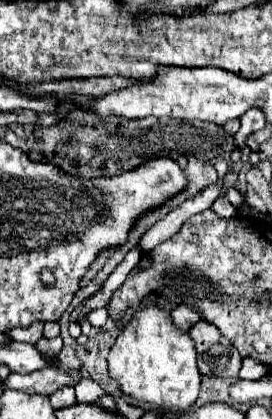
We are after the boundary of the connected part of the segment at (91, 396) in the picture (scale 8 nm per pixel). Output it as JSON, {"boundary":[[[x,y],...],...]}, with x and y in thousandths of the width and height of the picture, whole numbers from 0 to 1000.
{"boundary":[[[320,907],[320,912],[290,912],[290,921],[276,921],[283,936],[283,959],[357,959],[371,945],[393,945],[393,936],[349,912],[349,907]]]}

